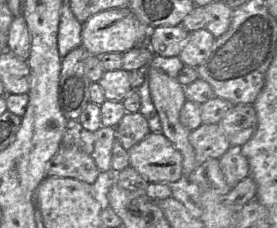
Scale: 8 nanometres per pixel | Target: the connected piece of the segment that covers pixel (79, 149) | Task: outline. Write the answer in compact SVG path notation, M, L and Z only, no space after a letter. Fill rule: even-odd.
M68 121L59 149L49 164L47 176L69 177L92 185L100 174L93 159L95 132Z

